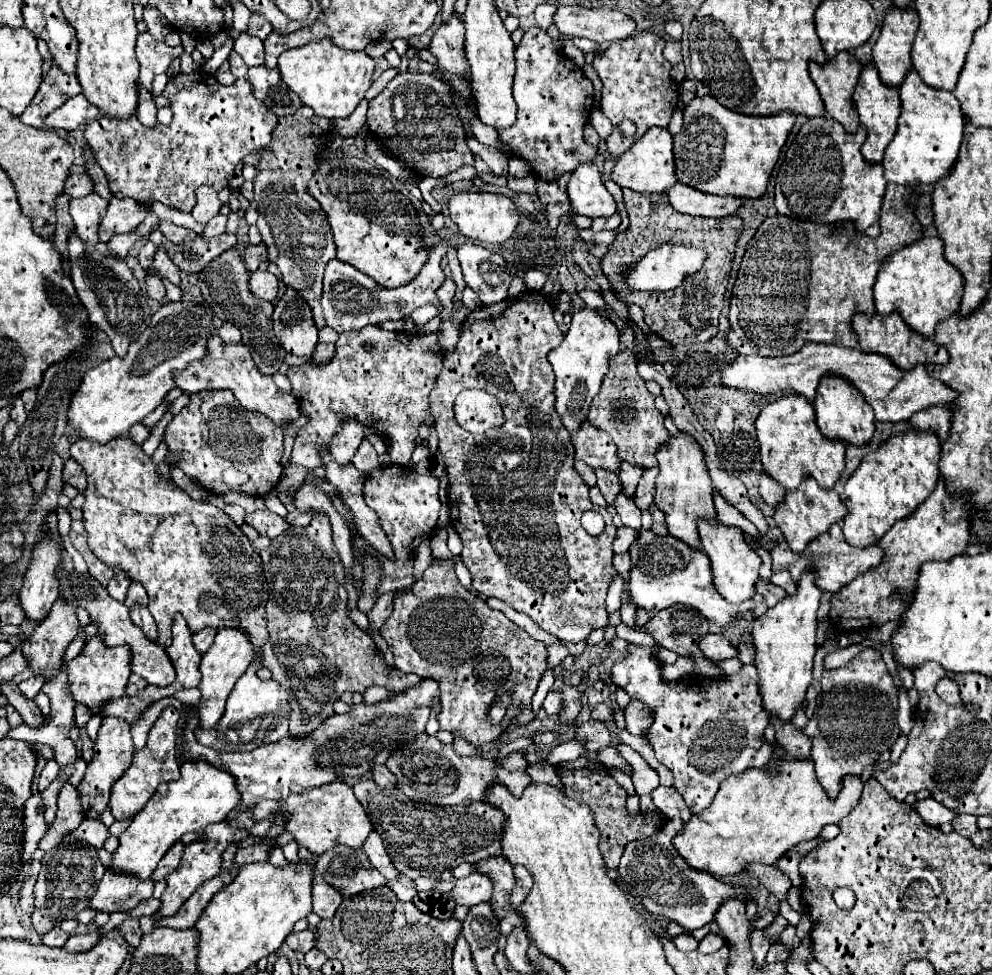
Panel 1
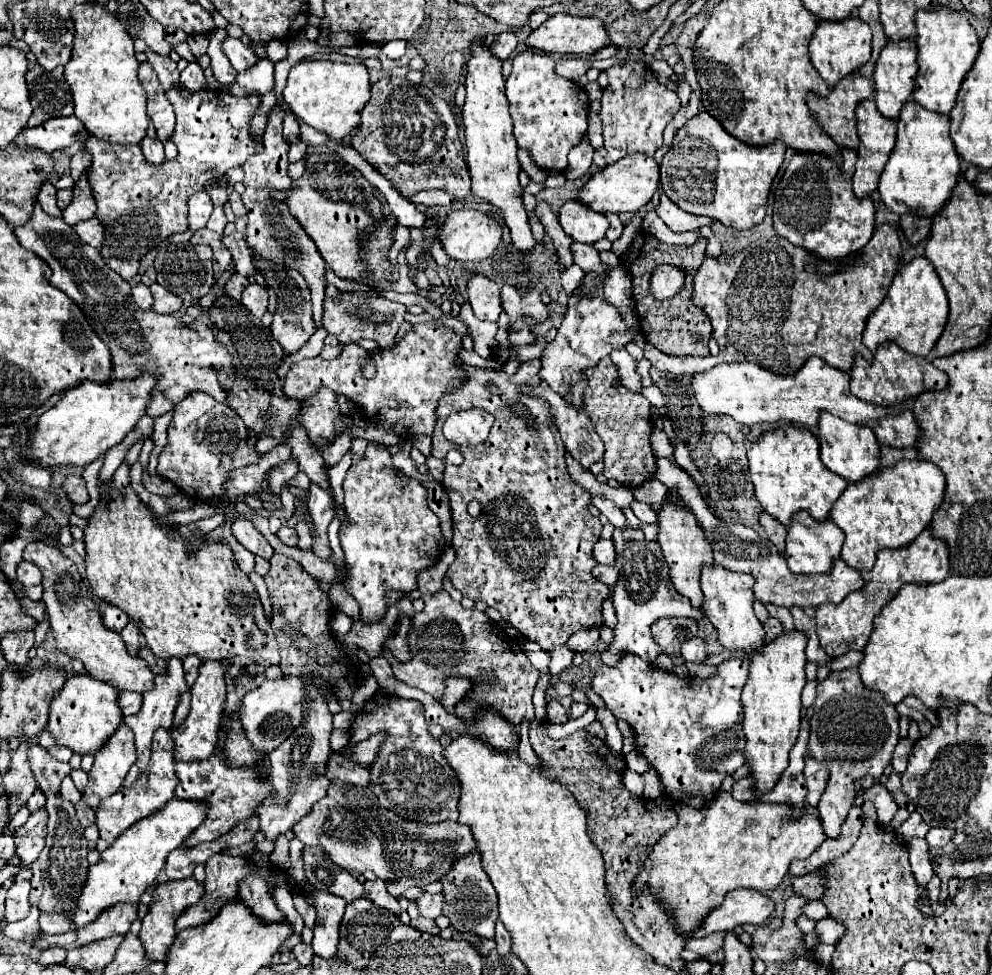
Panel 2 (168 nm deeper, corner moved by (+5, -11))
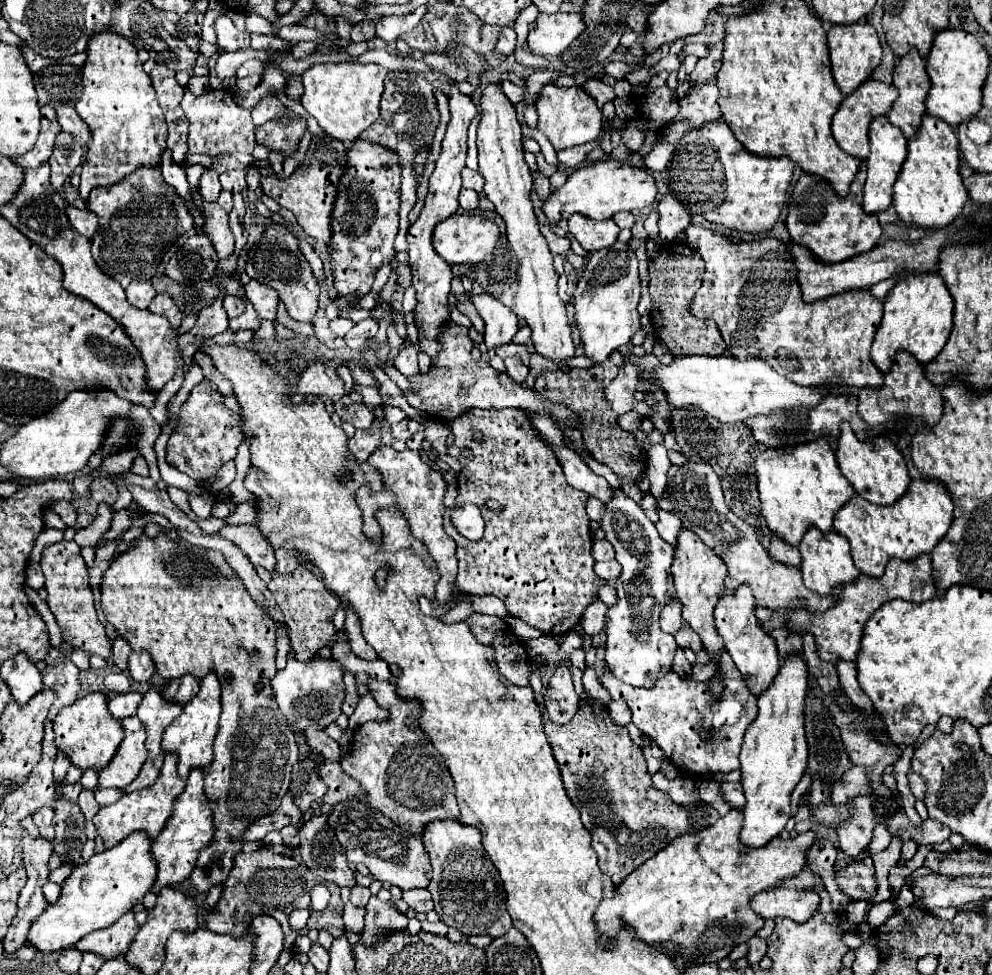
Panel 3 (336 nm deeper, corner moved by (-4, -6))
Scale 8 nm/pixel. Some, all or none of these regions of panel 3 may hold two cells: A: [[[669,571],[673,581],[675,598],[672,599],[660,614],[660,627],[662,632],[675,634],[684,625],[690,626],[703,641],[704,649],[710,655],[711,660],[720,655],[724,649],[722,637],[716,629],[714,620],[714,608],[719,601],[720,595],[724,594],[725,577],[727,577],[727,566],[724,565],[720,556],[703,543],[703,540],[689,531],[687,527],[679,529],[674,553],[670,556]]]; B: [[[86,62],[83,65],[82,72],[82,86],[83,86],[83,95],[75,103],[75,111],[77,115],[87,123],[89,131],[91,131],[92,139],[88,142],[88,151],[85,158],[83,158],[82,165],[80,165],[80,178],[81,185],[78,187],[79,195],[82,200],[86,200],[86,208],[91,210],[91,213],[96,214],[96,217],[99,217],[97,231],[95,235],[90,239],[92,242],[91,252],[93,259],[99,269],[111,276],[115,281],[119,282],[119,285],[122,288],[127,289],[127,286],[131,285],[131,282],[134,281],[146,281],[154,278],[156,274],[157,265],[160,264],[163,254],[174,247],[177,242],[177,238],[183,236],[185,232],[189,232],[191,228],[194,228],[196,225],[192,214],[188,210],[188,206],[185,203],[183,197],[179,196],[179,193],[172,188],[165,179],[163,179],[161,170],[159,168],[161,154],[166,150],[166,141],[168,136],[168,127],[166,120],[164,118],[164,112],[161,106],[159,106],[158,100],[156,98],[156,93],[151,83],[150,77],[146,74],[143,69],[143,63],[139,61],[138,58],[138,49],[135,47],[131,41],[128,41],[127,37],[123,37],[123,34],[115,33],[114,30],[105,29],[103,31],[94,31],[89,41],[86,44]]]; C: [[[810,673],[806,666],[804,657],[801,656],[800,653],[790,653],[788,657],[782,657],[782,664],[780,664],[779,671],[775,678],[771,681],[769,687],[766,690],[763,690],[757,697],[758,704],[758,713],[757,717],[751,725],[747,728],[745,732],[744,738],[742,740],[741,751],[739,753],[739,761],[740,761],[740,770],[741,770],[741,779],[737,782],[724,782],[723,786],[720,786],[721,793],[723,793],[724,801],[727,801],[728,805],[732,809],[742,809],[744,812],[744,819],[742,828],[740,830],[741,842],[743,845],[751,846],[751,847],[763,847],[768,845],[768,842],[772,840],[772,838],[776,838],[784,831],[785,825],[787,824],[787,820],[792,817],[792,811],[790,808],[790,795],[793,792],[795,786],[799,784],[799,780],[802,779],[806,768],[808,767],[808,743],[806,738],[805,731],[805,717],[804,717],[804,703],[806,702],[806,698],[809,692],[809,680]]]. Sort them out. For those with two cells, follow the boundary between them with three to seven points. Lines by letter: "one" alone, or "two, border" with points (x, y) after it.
A: two, border (675, 598), (682, 606), (681, 614), (686, 624)
B: two, border (157, 165), (141, 165), (116, 182), (100, 183), (88, 194), (86, 200)
C: two, border (740, 781), (745, 799), (742, 809)

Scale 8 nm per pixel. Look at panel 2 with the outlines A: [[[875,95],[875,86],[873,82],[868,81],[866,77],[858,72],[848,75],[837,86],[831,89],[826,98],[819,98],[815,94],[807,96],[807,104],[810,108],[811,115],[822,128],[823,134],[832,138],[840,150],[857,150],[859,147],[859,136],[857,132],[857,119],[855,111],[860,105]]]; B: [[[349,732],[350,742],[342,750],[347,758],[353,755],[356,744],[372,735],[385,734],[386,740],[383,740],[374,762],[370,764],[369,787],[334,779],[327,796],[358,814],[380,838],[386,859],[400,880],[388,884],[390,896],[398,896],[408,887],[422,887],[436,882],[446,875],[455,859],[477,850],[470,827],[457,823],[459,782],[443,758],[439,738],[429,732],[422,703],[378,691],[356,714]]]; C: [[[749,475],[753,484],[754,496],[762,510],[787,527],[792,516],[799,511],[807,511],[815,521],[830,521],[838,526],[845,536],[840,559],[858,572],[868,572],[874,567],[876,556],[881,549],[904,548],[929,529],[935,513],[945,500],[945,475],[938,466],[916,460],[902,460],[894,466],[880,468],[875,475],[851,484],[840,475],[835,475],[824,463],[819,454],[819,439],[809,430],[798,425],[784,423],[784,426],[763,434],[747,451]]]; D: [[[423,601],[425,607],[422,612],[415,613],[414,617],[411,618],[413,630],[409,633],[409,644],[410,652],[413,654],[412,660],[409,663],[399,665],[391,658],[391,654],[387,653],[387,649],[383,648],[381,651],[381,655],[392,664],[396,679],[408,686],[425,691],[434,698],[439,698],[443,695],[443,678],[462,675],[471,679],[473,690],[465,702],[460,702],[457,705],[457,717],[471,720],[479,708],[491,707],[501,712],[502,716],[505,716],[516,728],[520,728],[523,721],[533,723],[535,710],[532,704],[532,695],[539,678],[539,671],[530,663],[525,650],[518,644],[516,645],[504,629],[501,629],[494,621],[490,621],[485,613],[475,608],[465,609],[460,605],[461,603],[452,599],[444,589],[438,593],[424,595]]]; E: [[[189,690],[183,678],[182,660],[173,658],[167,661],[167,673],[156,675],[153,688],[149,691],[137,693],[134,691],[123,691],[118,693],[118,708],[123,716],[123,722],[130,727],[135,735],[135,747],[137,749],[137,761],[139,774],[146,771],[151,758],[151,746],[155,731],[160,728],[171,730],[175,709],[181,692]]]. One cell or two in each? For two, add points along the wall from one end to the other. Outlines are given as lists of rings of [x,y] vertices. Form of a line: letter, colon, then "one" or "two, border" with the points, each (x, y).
A: one
B: two, border (369, 787), (380, 806), (393, 811), (401, 818), (422, 823), (446, 820), (456, 822)
C: two, border (849, 483), (831, 506), (828, 513), (829, 517)
D: one
E: two, border (141, 693), (139, 709), (135, 713), (123, 717)

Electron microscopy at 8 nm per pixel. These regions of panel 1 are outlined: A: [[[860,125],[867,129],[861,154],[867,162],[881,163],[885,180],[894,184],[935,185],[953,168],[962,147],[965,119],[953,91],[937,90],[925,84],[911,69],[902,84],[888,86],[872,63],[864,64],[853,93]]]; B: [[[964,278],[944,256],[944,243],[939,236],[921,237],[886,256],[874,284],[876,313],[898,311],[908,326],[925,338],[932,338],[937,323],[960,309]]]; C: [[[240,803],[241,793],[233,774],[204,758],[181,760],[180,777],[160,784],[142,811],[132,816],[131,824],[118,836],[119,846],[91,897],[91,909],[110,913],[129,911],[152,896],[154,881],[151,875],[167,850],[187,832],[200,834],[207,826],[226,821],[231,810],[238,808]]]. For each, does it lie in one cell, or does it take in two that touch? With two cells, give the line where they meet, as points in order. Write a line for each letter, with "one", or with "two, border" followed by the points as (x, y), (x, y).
A: two, border (898, 87), (900, 112), (897, 126), (892, 138), (884, 149), (881, 162)
B: one
C: two, border (109, 868), (120, 872), (132, 873), (142, 879), (150, 878)

